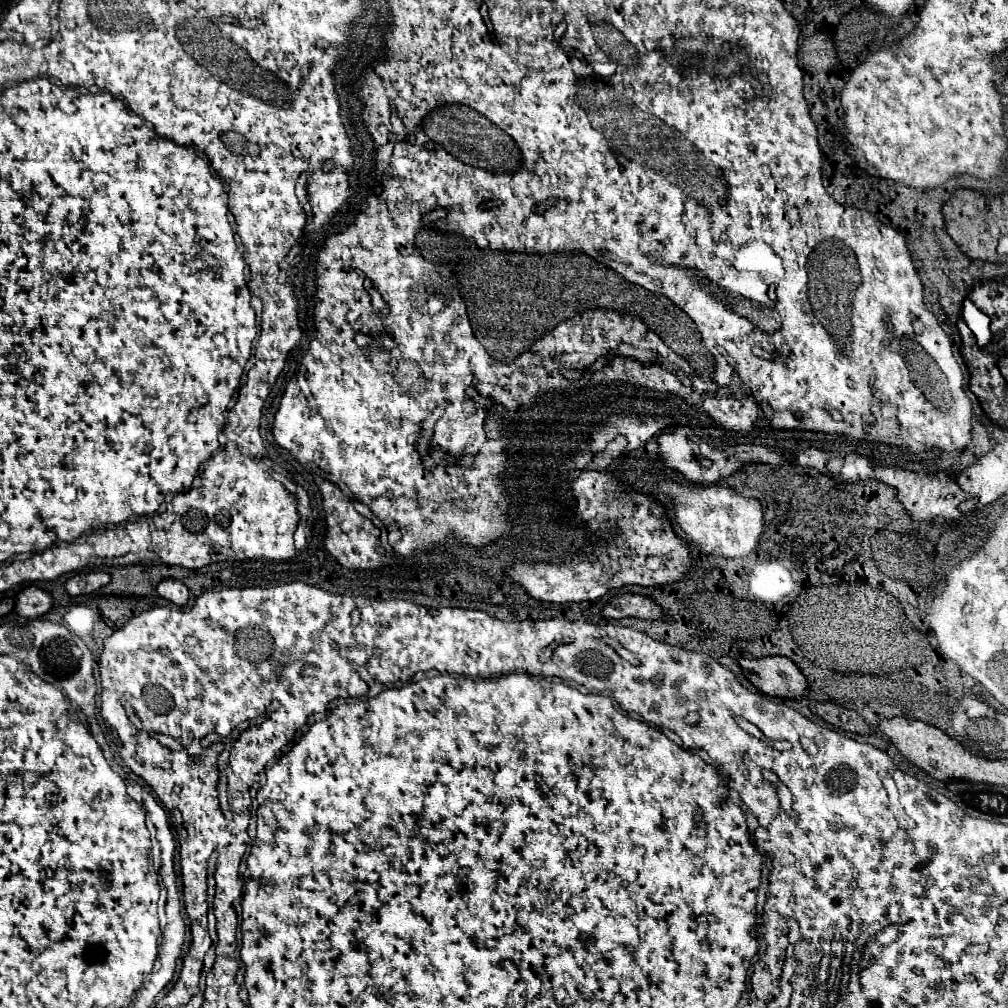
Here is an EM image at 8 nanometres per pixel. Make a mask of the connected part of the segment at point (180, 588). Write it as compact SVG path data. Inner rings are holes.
M167 578L167 580L159 582L157 592L159 592L161 598L173 602L175 606L185 606L187 600L189 600L187 586L183 582L179 582L179 580L173 580L173 578Z

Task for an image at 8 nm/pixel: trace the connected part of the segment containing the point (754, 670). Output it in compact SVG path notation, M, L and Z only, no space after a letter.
M767 656L759 660L739 662L745 676L767 696L803 698L807 696L807 680L803 672L785 656Z

